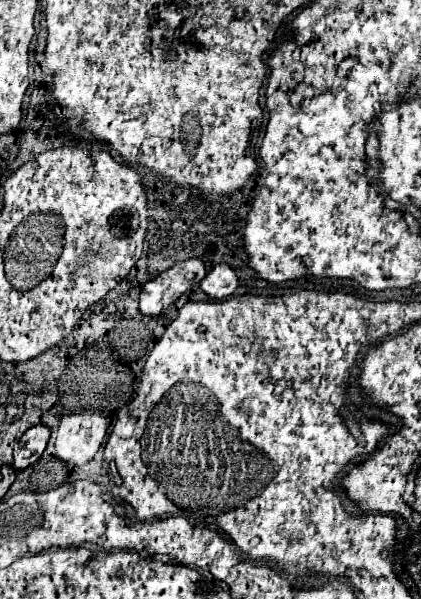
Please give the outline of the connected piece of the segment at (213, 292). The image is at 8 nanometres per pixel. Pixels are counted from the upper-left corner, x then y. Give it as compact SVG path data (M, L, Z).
M226 264L214 266L212 272L208 272L206 278L200 282L200 290L214 300L232 296L236 288L238 288L238 278L236 278L234 270Z

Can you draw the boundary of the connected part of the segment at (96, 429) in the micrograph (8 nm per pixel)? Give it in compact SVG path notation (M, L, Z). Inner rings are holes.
M84 410L64 414L56 436L56 456L66 464L82 466L94 458L104 442L108 422L100 412Z

